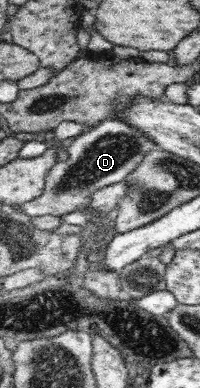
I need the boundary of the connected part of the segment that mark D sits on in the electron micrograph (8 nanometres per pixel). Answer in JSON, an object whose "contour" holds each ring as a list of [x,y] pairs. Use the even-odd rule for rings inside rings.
{"contour":[[[107,118],[97,128],[73,138],[67,146],[66,159],[58,160],[50,169],[45,181],[44,193],[34,201],[21,203],[21,213],[30,218],[37,215],[54,215],[62,217],[74,211],[76,207],[87,207],[91,193],[96,189],[122,182],[142,156],[155,145],[139,131],[115,118]]]}

